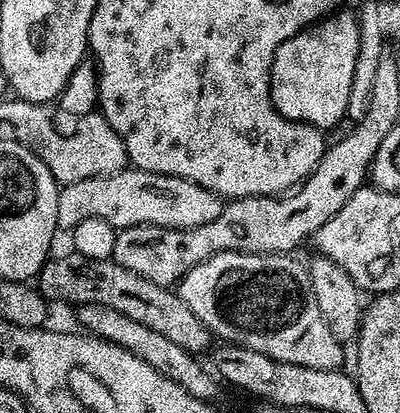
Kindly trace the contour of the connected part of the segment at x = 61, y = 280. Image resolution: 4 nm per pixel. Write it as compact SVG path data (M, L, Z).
M74 250L68 251L68 256L57 256L48 259L37 277L39 294L44 300L48 302L64 300L65 303L72 304L72 306L80 304L109 306L109 310L121 310L121 314L142 322L144 326L149 326L149 330L157 330L157 334L165 334L165 338L177 342L177 346L185 346L185 350L190 352L203 354L207 347L208 349L212 347L213 333L199 321L197 314L193 314L193 310L189 310L189 306L179 297L178 291L162 288L149 282L147 278L141 278L141 274L133 274L133 270L125 270L125 266L121 266L114 258L110 260L85 258Z

